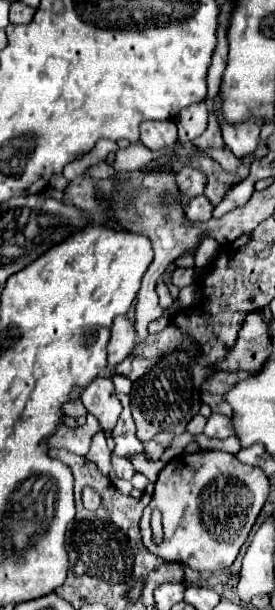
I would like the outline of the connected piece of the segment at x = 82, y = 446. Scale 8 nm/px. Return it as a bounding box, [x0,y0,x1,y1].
[46,414,100,456]

